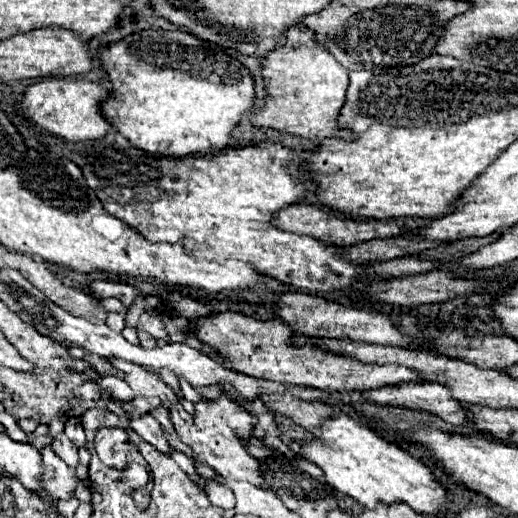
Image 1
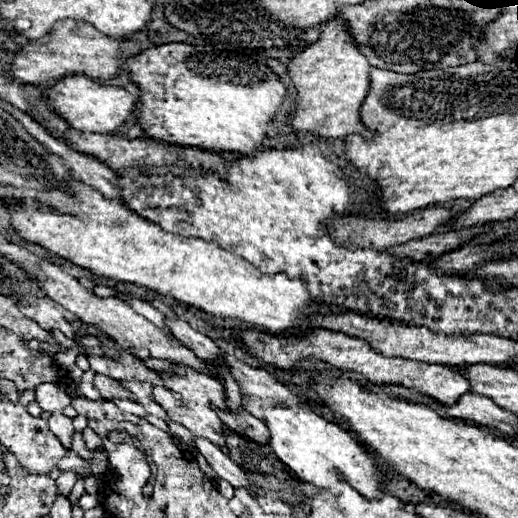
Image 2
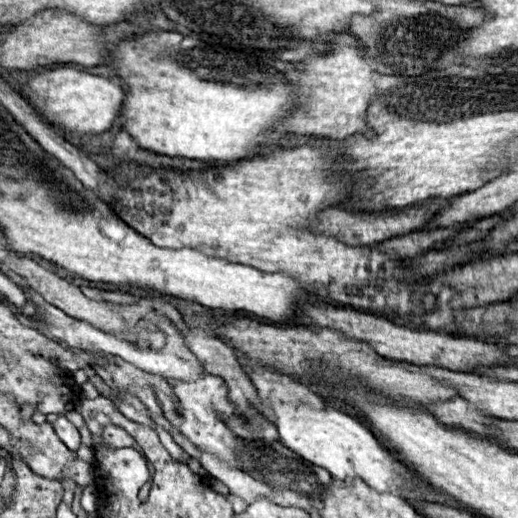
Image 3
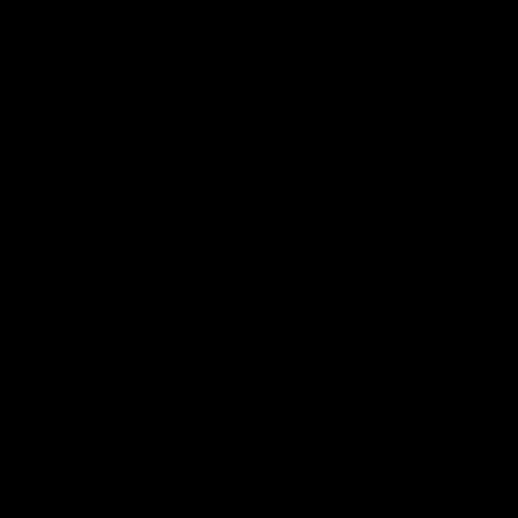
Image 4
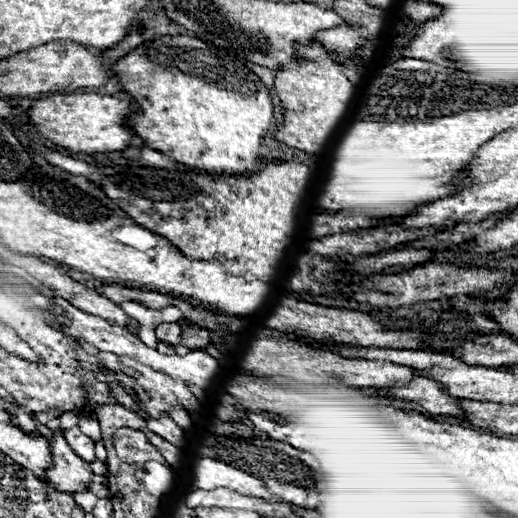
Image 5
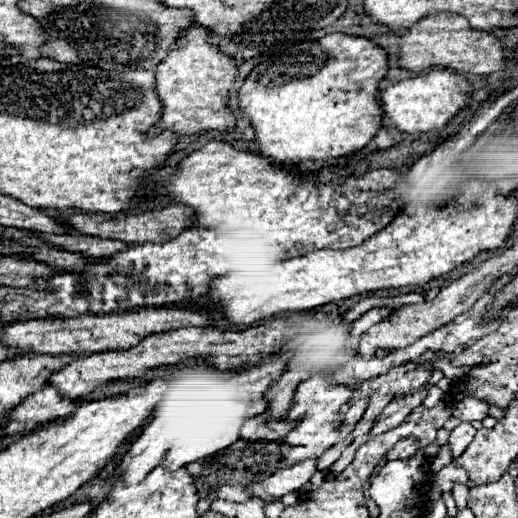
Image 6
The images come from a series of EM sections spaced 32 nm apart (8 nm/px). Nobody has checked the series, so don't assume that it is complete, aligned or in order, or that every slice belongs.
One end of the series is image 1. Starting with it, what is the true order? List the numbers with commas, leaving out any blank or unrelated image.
1, 5, 3, 6, 2

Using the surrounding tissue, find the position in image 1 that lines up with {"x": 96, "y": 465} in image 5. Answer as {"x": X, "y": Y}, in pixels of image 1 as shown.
{"x": 79, "y": 468}

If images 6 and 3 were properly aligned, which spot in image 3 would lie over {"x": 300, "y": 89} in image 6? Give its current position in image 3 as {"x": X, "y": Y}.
{"x": 216, "y": 91}

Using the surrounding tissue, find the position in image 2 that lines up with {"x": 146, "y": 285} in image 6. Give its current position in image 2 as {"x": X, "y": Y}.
{"x": 363, "y": 289}

